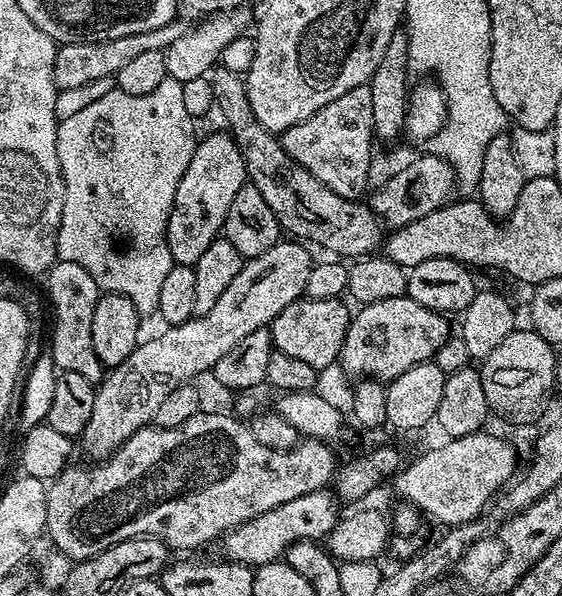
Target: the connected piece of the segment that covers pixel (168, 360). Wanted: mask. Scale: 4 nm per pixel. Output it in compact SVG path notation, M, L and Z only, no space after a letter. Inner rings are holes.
M279 241L268 253L243 262L232 285L224 289L224 294L208 313L195 315L175 327L166 327L159 339L139 342L138 348L97 384L92 417L88 417L88 425L80 436L81 450L83 447L94 461L108 458L132 433L153 424L160 401L164 401L172 389L189 384L205 371L207 374L216 361L243 337L248 337L248 333L269 327L284 305L292 305L292 301L303 298L312 266L309 250L309 246L298 241Z

